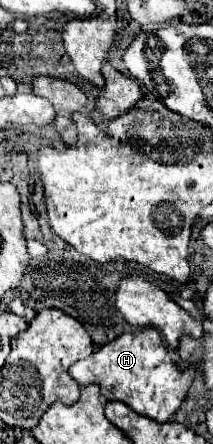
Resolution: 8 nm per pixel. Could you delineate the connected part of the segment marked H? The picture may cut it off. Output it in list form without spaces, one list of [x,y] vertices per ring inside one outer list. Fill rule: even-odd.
[[[154,327],[122,333],[122,337],[102,345],[88,359],[74,363],[68,373],[80,387],[98,383],[106,401],[122,401],[136,413],[158,423],[166,423],[176,413],[194,379],[194,371],[180,371],[170,361],[170,355],[160,341],[160,333]]]

